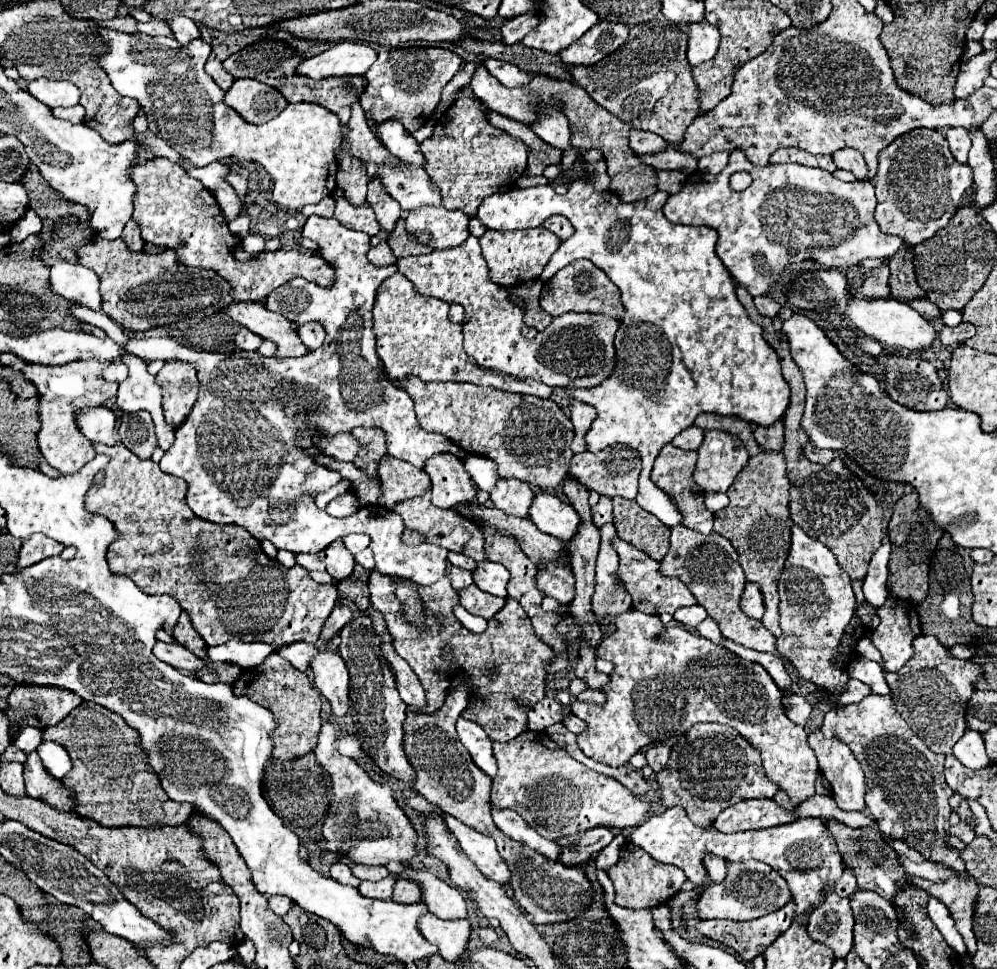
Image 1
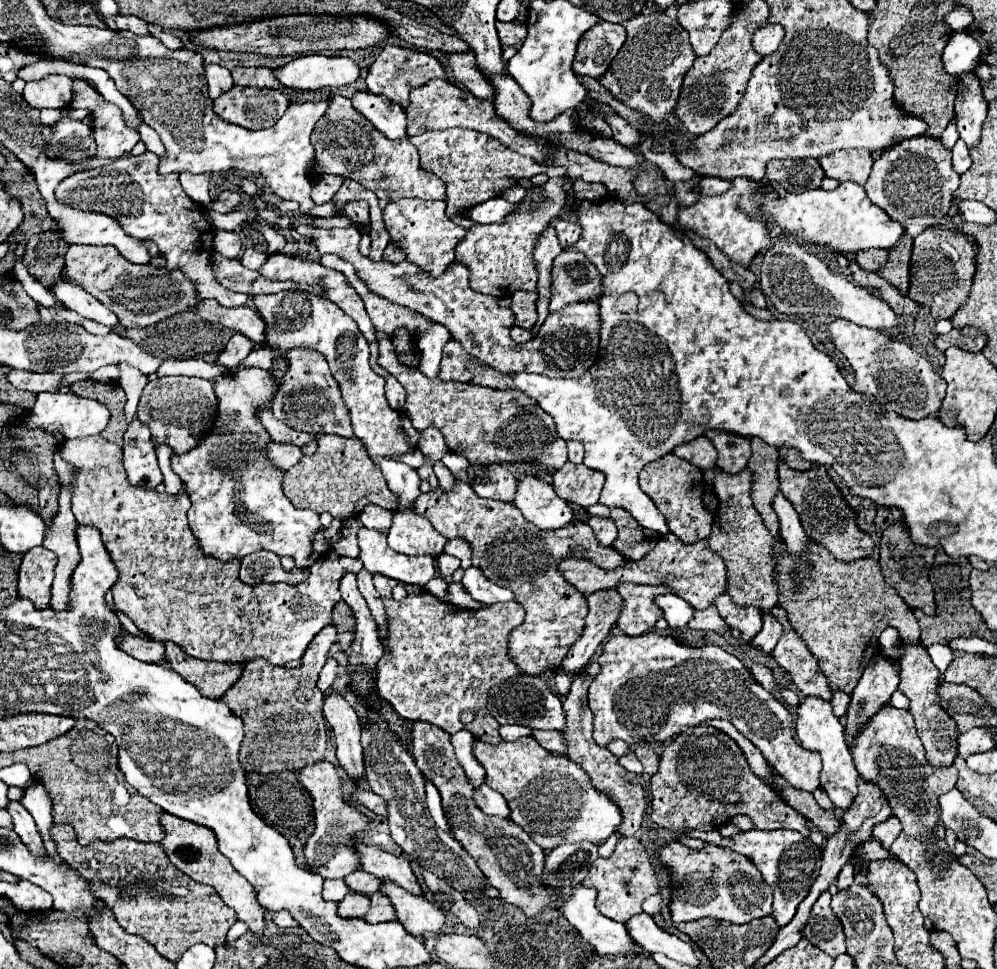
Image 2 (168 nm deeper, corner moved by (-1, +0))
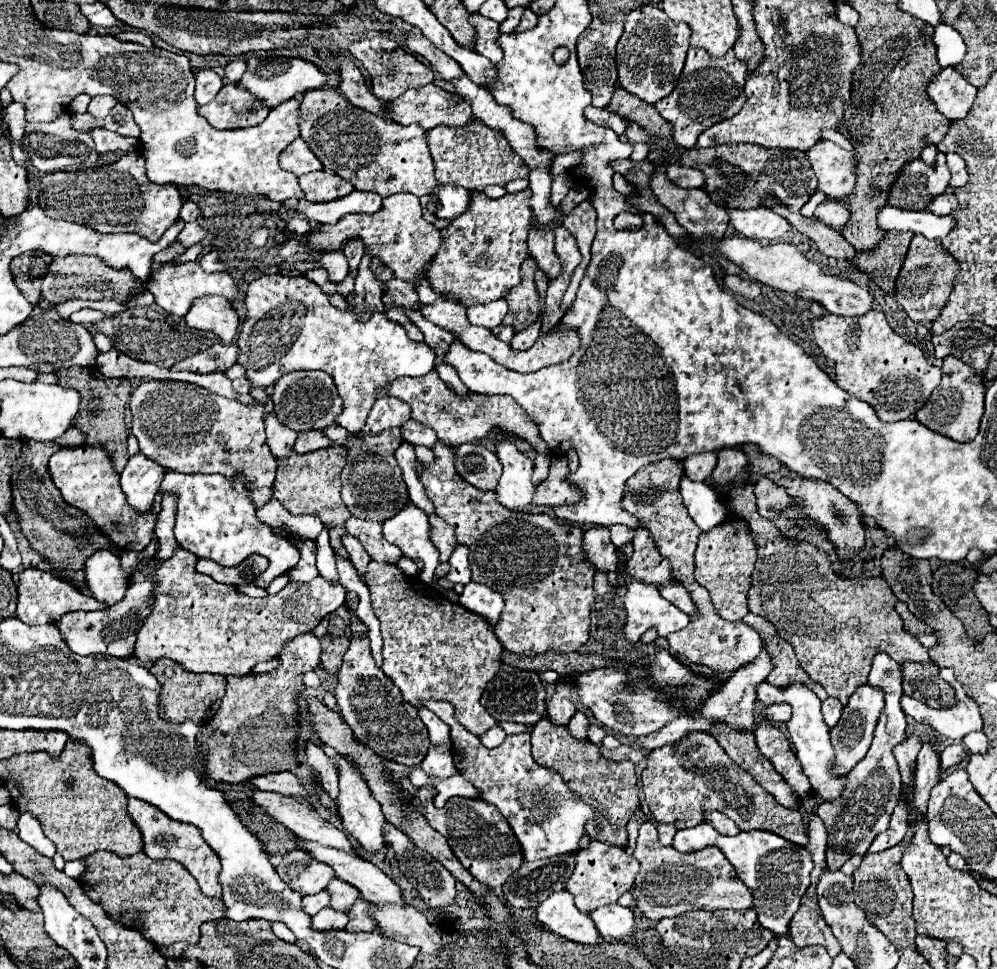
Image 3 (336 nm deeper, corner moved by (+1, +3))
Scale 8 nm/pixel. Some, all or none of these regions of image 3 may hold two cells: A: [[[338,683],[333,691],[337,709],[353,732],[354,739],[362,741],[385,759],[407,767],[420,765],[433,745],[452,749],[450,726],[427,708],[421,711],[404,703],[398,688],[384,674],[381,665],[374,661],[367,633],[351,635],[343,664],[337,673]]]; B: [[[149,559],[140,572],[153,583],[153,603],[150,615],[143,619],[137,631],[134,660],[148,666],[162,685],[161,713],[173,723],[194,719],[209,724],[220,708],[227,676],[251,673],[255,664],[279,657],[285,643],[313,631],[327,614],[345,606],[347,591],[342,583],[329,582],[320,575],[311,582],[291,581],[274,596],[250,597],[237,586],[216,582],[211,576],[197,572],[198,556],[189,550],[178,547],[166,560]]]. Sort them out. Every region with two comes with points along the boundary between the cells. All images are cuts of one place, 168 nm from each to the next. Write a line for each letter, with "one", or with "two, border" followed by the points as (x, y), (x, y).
A: two, border (419, 711), (418, 717), (427, 729), (429, 741), (432, 745)
B: two, border (147, 665), (165, 656), (181, 663), (190, 671), (221, 673), (226, 676)

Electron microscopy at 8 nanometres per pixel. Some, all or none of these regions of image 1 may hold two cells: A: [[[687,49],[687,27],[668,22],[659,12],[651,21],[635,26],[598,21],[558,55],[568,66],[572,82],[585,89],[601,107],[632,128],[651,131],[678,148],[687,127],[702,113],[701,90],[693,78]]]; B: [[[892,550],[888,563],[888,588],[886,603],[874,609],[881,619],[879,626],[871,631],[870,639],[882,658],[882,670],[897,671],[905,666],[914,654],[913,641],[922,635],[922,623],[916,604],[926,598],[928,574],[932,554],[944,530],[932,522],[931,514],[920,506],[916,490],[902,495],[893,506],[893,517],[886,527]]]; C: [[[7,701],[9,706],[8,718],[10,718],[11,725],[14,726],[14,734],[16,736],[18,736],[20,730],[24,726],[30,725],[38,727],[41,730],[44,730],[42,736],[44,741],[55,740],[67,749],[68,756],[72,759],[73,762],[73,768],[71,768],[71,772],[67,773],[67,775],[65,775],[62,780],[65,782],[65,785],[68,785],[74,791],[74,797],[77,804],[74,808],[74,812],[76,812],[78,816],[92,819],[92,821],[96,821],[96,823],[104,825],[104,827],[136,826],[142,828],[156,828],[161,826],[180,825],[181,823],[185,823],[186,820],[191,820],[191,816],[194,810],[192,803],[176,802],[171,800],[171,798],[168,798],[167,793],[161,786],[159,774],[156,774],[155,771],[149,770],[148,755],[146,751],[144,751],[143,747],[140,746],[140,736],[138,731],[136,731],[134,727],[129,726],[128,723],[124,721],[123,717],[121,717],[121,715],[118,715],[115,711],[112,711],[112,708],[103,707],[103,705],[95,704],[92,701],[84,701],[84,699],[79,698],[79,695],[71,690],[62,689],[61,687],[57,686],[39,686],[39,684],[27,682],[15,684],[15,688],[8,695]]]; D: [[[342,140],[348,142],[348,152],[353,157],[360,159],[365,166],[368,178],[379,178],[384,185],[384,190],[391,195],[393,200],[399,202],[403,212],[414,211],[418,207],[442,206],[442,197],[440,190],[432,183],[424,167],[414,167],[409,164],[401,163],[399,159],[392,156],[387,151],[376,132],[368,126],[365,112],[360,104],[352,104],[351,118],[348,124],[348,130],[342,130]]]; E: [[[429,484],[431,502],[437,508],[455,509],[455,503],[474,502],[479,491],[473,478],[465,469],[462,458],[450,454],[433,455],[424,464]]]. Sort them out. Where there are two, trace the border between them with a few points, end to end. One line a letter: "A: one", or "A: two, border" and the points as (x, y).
A: two, border (630, 26), (626, 40), (617, 49), (590, 65), (572, 64), (568, 66)
B: two, border (888, 586), (901, 598), (910, 599), (915, 604)
C: two, border (83, 699), (65, 717), (54, 725), (49, 725), (45, 730)
D: one
E: one

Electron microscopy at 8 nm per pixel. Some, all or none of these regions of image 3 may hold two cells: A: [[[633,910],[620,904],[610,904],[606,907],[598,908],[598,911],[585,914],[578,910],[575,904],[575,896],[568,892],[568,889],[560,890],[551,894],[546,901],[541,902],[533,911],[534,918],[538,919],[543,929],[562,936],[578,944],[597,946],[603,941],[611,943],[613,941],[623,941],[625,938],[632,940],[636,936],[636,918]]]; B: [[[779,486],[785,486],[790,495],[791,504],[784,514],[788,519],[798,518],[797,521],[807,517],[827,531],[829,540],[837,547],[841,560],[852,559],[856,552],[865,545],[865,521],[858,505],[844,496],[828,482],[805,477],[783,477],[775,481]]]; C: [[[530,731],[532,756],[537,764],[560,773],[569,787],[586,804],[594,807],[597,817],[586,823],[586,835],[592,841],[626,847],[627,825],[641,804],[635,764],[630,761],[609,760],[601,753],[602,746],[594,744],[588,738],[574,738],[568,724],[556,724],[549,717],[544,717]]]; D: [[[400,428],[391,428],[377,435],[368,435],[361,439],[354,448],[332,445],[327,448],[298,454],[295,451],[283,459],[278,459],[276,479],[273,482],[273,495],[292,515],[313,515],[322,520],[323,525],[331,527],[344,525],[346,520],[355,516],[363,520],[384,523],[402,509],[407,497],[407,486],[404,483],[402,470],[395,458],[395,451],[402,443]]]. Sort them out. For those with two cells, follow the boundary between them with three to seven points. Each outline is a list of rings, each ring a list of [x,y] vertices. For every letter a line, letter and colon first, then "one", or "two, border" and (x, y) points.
A: two, border (590, 915), (589, 917), (601, 933), (603, 940)
B: one
C: one
D: two, border (349, 448), (347, 450), (345, 466), (340, 472), (340, 495), (352, 515)

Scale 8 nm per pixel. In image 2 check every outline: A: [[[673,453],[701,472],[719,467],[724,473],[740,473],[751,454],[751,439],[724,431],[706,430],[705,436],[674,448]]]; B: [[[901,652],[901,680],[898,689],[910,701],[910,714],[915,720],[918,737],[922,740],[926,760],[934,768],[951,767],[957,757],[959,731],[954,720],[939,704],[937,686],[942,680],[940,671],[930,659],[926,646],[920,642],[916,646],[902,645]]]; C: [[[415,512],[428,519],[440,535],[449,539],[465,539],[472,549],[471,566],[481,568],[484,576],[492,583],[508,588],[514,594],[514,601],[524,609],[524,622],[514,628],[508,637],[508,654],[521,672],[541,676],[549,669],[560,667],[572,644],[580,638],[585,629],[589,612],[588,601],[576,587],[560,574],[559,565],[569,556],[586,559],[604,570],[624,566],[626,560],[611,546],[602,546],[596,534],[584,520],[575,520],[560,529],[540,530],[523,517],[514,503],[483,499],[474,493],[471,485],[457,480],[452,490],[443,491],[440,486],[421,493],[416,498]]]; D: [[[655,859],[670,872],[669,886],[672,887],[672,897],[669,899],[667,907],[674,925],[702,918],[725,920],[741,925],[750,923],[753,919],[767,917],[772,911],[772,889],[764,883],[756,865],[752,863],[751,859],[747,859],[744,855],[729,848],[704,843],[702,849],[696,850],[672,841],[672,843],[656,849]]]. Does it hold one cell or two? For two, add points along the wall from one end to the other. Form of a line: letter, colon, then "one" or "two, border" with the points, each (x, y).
A: two, border (706, 436), (716, 451), (716, 465)
B: one
C: one
D: one

